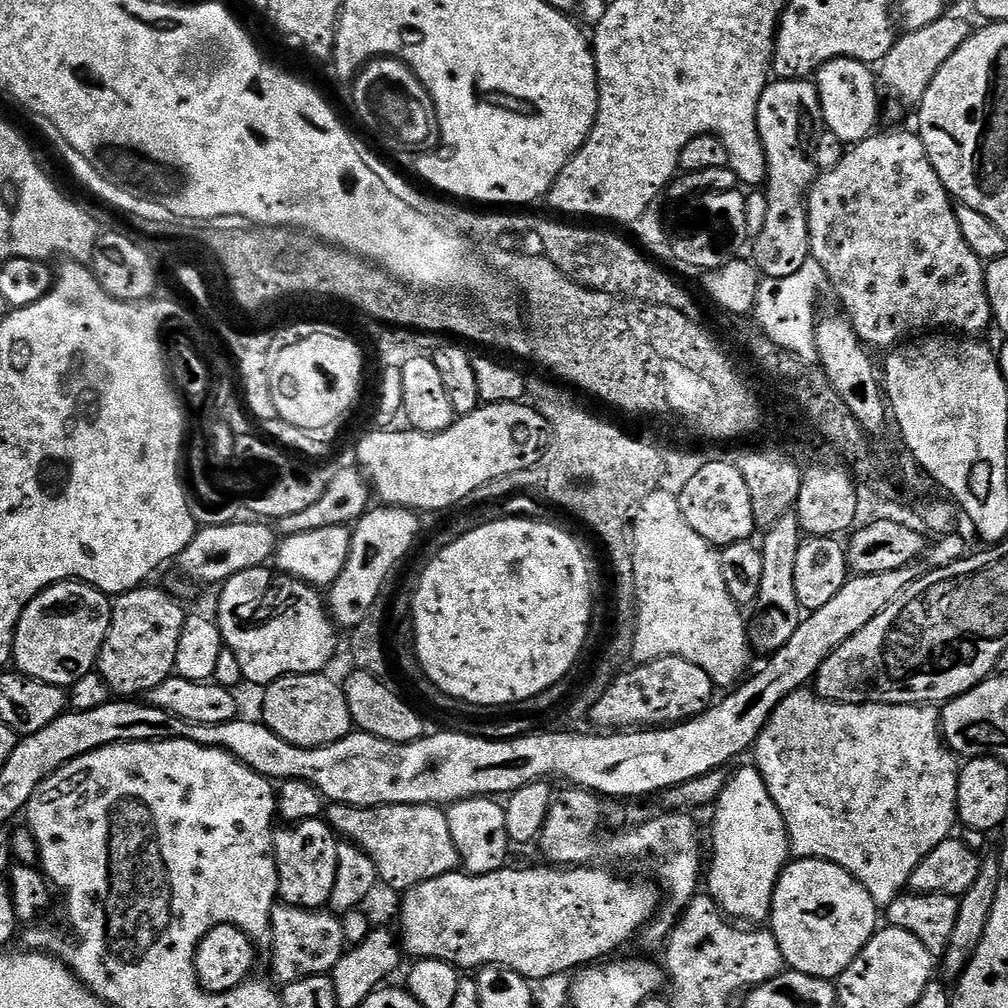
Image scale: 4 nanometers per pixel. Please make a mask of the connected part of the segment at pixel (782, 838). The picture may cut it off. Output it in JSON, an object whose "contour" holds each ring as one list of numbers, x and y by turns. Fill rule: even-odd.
{"contour":[[748,766,724,780,711,812,712,865,706,868,707,895,725,917,752,926,763,925,760,923,771,917,772,895,784,865,789,863,790,849,786,824,760,771]]}

